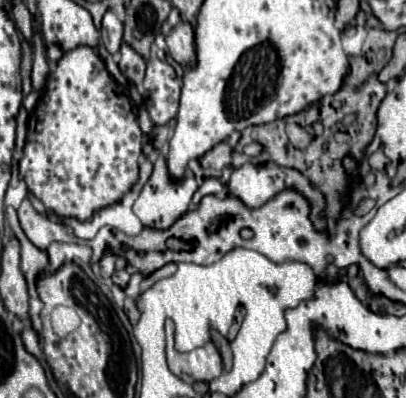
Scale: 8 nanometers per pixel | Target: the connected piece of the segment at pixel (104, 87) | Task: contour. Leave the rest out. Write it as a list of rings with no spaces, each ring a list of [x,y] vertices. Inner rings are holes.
[[[78,46],[66,54],[62,54],[62,58],[58,60],[56,66],[52,66],[50,70],[50,76],[48,76],[48,82],[46,86],[42,88],[40,92],[40,100],[36,102],[30,118],[28,118],[28,136],[26,136],[26,146],[24,146],[24,156],[20,160],[20,176],[24,178],[28,190],[32,196],[36,196],[48,210],[52,210],[56,216],[60,218],[76,218],[80,222],[88,222],[92,220],[92,216],[102,210],[102,208],[108,208],[112,204],[116,204],[118,200],[124,198],[124,194],[130,192],[130,188],[138,182],[138,158],[142,156],[142,140],[144,140],[144,134],[138,126],[138,110],[132,102],[132,98],[118,88],[118,84],[114,82],[114,78],[110,76],[110,72],[106,70],[106,64],[104,60],[100,58],[100,54],[96,54],[90,46]]]

